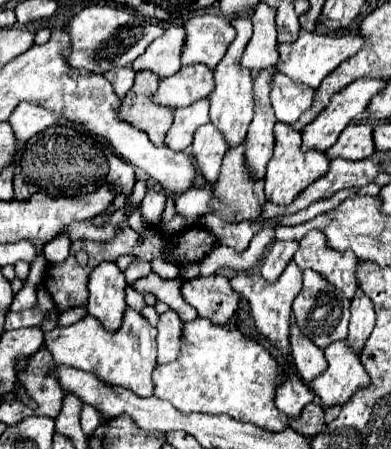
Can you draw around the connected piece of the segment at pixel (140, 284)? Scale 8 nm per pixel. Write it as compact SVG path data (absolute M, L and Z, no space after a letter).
M150 273L144 279L138 279L136 283L132 283L132 289L136 289L138 293L152 293L156 295L158 301L164 301L170 305L170 309L176 309L182 321L192 321L194 317L198 317L198 313L182 299L180 295L180 287L182 287L182 279L160 279L158 275Z

